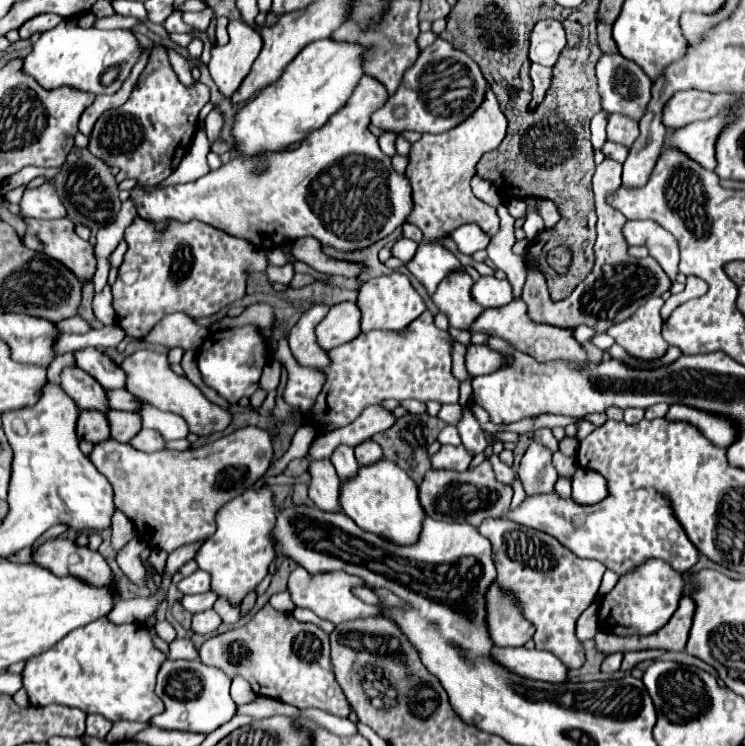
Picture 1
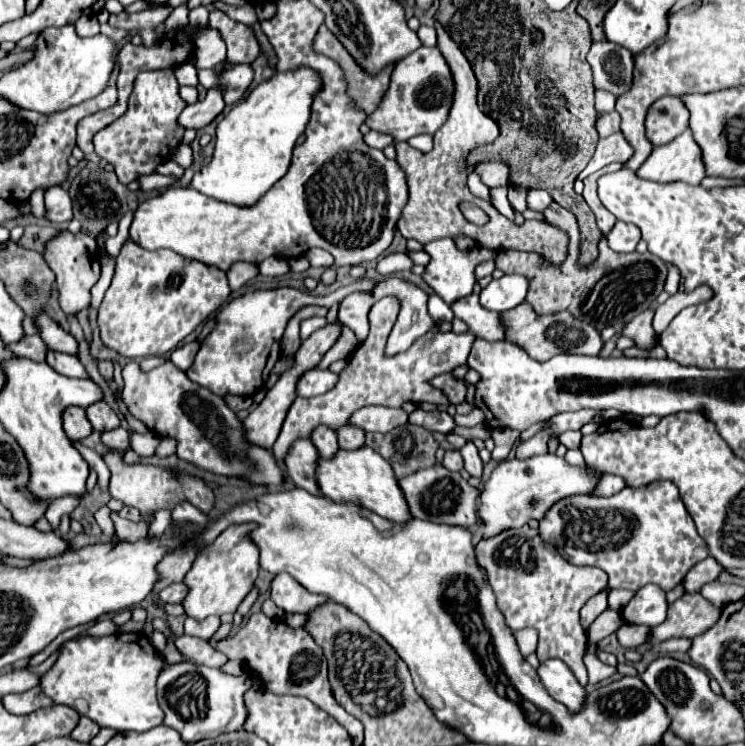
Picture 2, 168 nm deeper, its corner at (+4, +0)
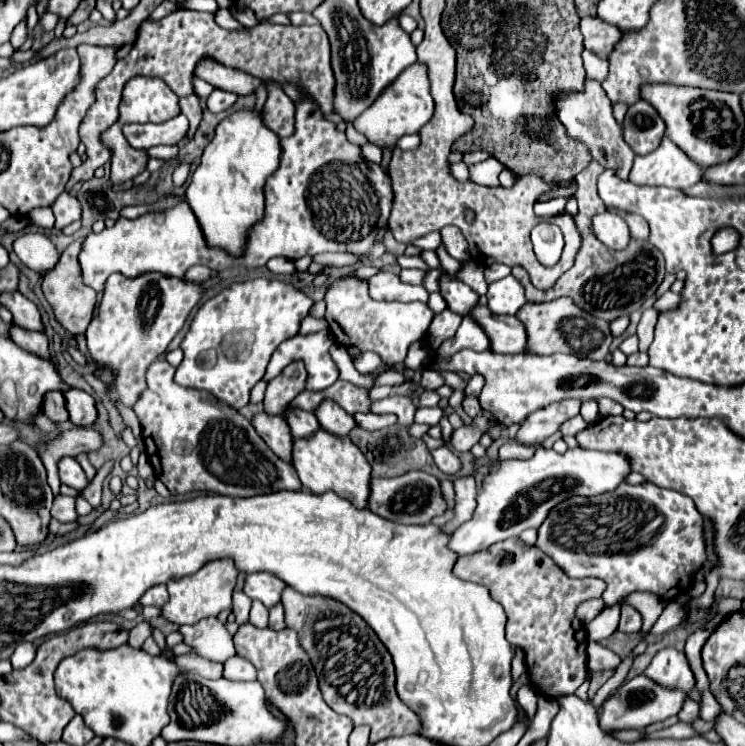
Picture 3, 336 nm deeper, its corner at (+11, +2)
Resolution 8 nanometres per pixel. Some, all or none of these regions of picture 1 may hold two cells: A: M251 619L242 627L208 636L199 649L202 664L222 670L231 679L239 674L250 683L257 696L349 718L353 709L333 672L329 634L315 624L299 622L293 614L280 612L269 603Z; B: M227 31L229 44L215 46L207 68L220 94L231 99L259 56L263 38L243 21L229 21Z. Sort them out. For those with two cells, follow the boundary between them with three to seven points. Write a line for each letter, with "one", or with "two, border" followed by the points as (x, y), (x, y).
A: one
B: one

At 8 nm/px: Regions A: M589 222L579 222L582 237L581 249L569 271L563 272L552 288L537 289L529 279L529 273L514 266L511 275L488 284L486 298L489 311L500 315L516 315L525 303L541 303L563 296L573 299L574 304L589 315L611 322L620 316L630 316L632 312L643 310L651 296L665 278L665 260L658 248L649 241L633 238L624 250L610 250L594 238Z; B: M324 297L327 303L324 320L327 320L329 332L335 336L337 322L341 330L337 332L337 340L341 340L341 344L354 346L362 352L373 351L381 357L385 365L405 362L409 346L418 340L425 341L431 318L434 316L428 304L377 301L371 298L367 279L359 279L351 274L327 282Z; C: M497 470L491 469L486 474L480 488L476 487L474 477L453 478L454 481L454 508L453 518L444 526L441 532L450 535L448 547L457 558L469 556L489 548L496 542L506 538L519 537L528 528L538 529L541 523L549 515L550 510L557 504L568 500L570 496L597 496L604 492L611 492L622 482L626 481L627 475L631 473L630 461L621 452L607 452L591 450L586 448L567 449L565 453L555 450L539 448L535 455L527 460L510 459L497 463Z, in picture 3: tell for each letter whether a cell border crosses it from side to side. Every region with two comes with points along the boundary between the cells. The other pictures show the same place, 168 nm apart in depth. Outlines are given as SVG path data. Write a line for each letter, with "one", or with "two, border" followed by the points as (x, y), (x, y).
A: two, border (511, 275), (522, 285), (527, 301)
B: one
C: two, border (479, 488), (472, 515), (450, 535)

